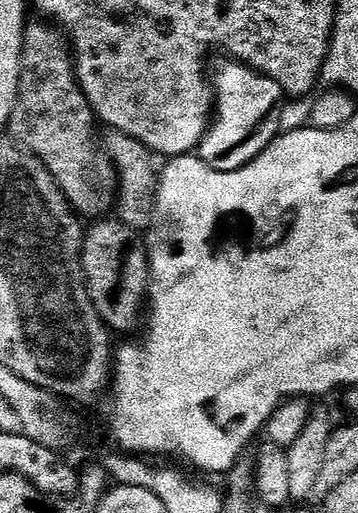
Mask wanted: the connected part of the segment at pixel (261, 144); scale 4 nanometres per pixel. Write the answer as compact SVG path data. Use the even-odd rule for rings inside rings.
M231 56L213 57L210 85L214 91L214 117L198 147L198 157L210 168L234 172L255 160L277 137L280 112L286 102L283 88L251 66Z

